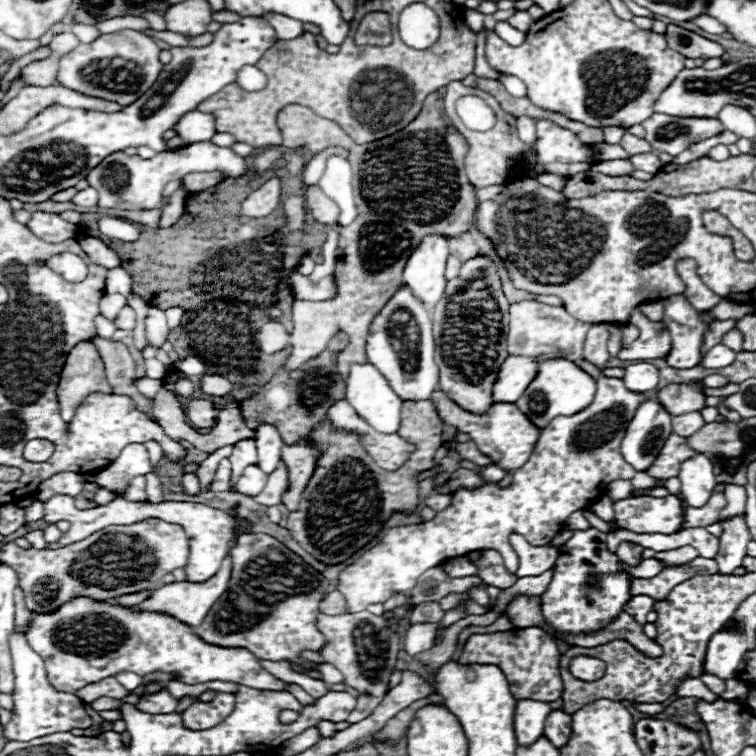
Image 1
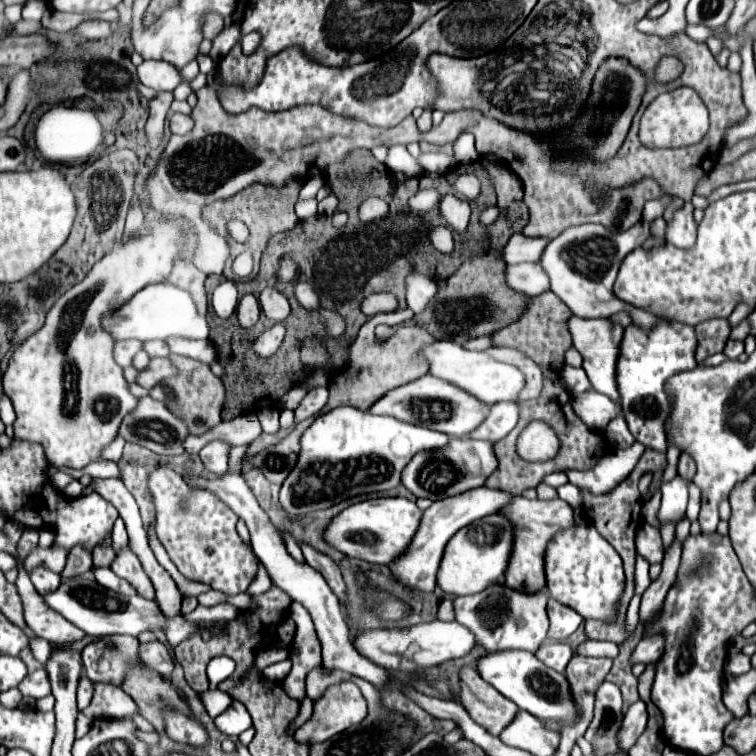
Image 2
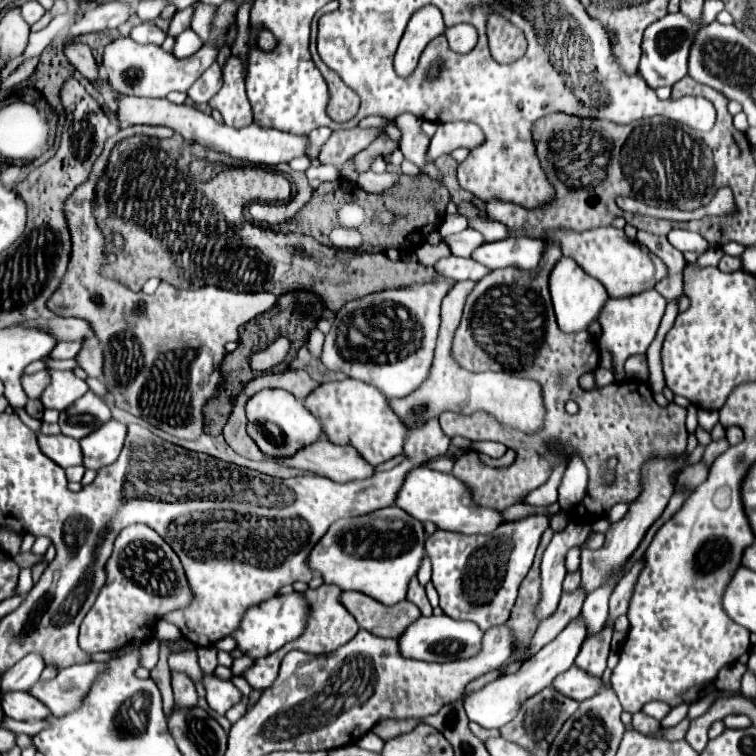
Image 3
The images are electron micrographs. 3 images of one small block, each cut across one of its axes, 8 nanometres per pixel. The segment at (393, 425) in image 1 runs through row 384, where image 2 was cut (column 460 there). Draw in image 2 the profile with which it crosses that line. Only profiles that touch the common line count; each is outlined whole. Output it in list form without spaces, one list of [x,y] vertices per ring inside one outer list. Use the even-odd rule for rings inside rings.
[[[436,340],[428,346],[424,346],[422,356],[428,360],[432,376],[442,378],[456,388],[462,388],[464,392],[468,392],[470,396],[474,396],[476,400],[480,400],[484,404],[514,400],[518,396],[520,388],[524,386],[524,376],[520,374],[518,368],[498,362],[492,356],[488,356],[486,352],[466,350],[460,344],[454,344],[452,340]]]

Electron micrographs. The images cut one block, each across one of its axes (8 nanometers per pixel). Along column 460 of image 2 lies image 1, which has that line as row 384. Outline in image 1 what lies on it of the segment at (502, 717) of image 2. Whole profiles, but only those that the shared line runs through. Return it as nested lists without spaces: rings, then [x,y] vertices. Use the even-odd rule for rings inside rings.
[[[702,382],[668,384],[656,396],[672,416],[694,412],[694,410],[698,412],[706,408],[706,396],[702,394]]]

